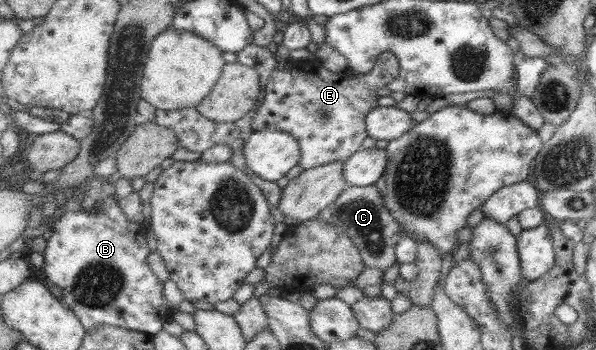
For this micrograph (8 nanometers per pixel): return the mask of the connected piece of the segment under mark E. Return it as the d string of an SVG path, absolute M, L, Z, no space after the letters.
M392 52L380 53L367 74L352 72L351 68L344 71L335 71L324 67L321 62L315 68L305 64L294 64L285 68L277 68L265 86L264 99L261 100L254 115L248 132L265 129L281 129L297 137L301 145L302 158L299 166L303 169L318 167L333 161L347 161L349 157L361 149L363 140L369 136L367 131L367 116L372 108L377 107L377 94L375 90L389 84L399 74L399 61Z

